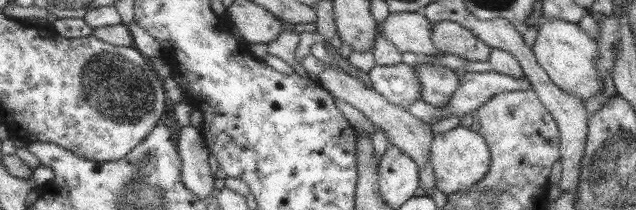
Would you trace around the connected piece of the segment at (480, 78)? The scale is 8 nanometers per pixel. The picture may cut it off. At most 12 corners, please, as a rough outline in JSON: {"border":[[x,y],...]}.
{"border":[[465,73],[450,103],[461,117],[498,93],[529,89],[525,77]]}

